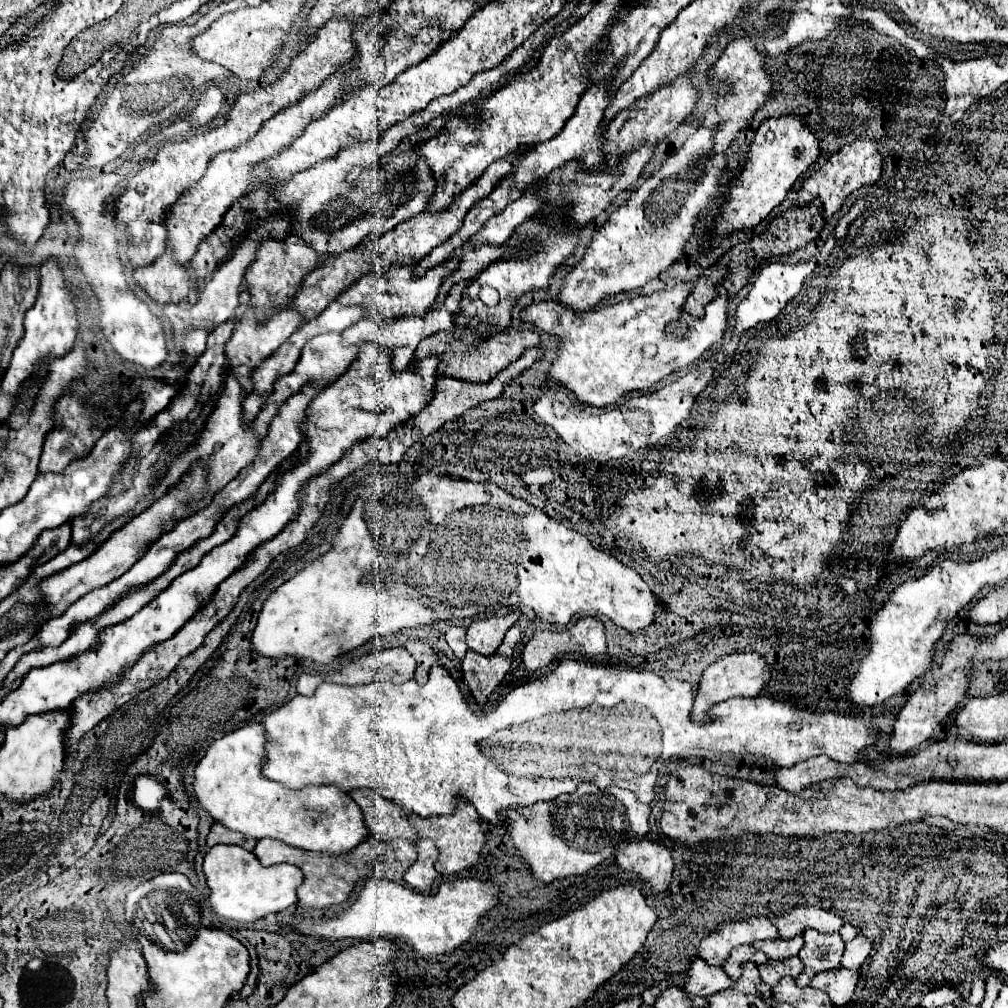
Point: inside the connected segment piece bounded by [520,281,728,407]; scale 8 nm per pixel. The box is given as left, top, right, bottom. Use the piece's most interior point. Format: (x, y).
(610, 351)

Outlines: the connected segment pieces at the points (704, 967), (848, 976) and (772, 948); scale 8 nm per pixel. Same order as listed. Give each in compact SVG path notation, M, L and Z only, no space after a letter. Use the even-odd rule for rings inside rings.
M694 959L688 970L688 979L680 987L682 987L682 991L686 991L690 995L707 997L730 985L732 985L732 979L728 979L726 973L722 979L720 966L710 966L702 959Z
M844 967L816 973L816 975L810 979L810 987L828 993L830 1001L832 1001L836 1007L846 1005L846 1003L850 1001L856 985L858 985L858 971L844 969Z
M796 935L792 939L774 939L774 941L764 941L760 949L770 957L770 959L786 959L798 955L798 949L802 947L802 935Z

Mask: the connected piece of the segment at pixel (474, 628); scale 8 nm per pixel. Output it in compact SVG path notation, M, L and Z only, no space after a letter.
M514 611L506 617L492 617L474 621L468 627L468 647L484 657L494 655L494 651L500 647L506 631L518 621L520 611Z

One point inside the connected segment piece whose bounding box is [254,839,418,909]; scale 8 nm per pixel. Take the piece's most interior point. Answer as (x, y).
(328, 879)

